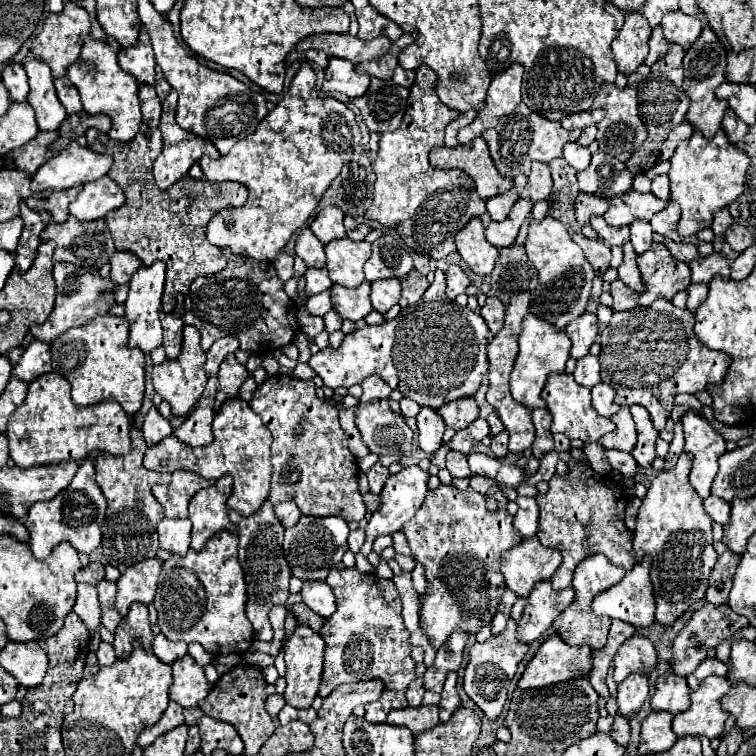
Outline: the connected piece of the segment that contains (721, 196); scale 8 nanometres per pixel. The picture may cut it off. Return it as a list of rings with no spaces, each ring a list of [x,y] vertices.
[[[722,128],[710,140],[700,136],[698,130],[694,130],[690,140],[678,144],[670,158],[670,164],[670,198],[676,200],[682,208],[678,232],[680,236],[692,236],[698,230],[710,226],[714,214],[732,204],[744,192],[744,176],[750,166],[750,156],[736,144],[732,144],[722,132]]]

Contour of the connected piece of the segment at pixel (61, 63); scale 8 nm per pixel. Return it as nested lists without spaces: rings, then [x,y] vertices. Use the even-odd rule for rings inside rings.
[[[66,2],[64,10],[58,14],[50,14],[44,22],[42,32],[32,42],[32,54],[40,60],[44,60],[52,68],[52,76],[60,78],[66,74],[66,68],[80,56],[80,48],[90,34],[90,16],[84,8],[80,8],[76,2]]]

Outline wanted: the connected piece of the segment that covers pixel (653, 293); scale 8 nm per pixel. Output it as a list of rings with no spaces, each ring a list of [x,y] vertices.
[[[652,242],[650,250],[646,250],[644,254],[638,256],[638,268],[640,272],[644,274],[644,282],[648,286],[646,294],[644,296],[636,296],[636,298],[626,298],[626,284],[620,282],[620,280],[614,280],[612,282],[612,288],[610,288],[610,294],[614,298],[614,304],[612,304],[612,312],[620,312],[620,310],[630,310],[630,308],[636,308],[636,306],[648,306],[652,304],[654,300],[672,300],[680,290],[686,290],[688,284],[690,284],[690,266],[676,260],[668,248],[664,244],[656,244]]]

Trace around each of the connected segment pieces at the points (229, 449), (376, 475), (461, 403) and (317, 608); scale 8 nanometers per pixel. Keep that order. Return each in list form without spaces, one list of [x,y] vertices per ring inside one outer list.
[[[242,398],[226,400],[214,416],[212,424],[214,440],[208,446],[190,448],[180,442],[176,436],[166,436],[158,444],[150,446],[144,454],[144,466],[156,472],[174,472],[174,470],[190,470],[200,474],[202,478],[222,478],[230,474],[234,478],[232,494],[228,498],[228,506],[238,510],[242,516],[250,516],[270,494],[270,444],[272,436],[264,426],[262,418],[250,408],[250,404]]]
[[[380,462],[378,464],[374,464],[368,472],[368,484],[370,484],[370,492],[374,492],[374,494],[380,494],[380,490],[382,490],[382,486],[384,486],[384,482],[388,480],[388,476],[390,476],[390,472],[388,472],[388,468],[386,466],[382,466]]]
[[[472,396],[460,398],[444,404],[444,408],[438,408],[438,414],[444,418],[448,426],[452,426],[454,430],[460,430],[478,418],[478,404]]]
[[[304,582],[300,594],[302,602],[322,618],[328,618],[332,612],[336,612],[336,600],[326,582]]]

